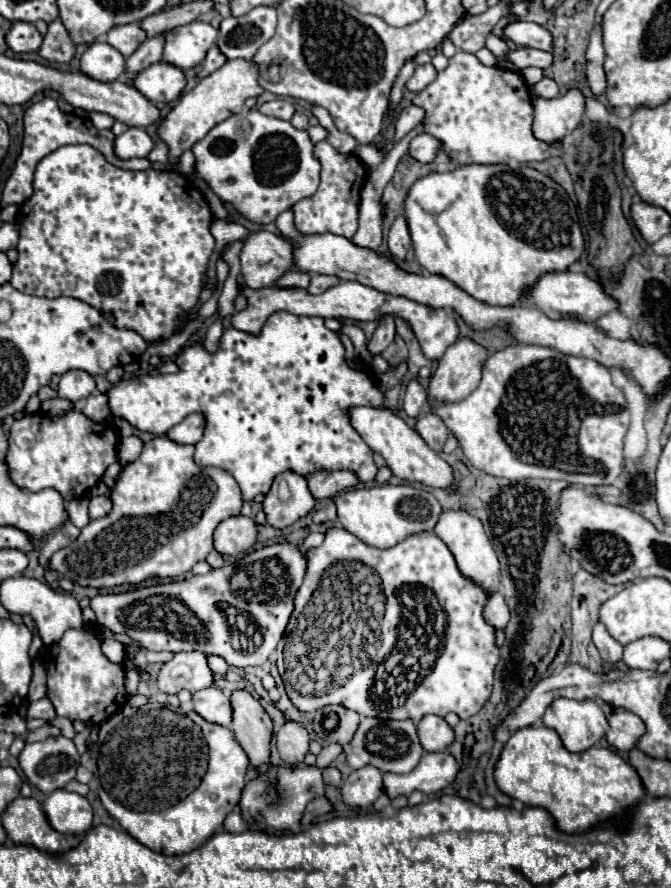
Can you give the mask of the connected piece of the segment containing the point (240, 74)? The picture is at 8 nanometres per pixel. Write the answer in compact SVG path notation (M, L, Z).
M243 58L227 60L227 64L223 64L219 70L199 80L199 84L193 90L185 92L159 126L159 138L169 146L169 164L175 166L179 156L185 150L189 150L195 142L199 142L215 124L241 112L247 98L261 96L265 90L259 86L257 78L259 78L257 62L243 60Z

